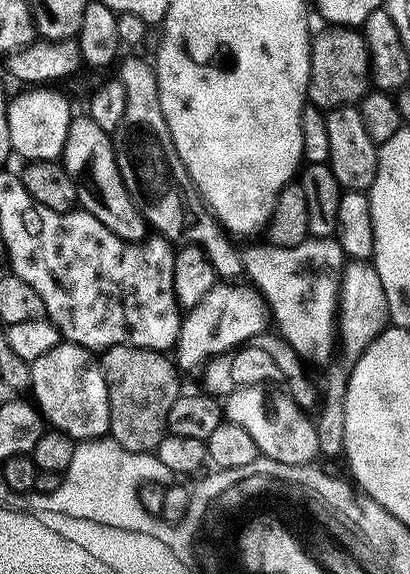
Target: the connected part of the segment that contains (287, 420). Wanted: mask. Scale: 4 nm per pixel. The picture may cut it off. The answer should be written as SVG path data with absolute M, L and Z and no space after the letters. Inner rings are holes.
M237 387L223 401L224 411L231 423L242 426L258 446L260 455L283 464L312 464L320 456L318 434L313 417L299 408L283 391L272 396L272 412L264 405L263 387Z

